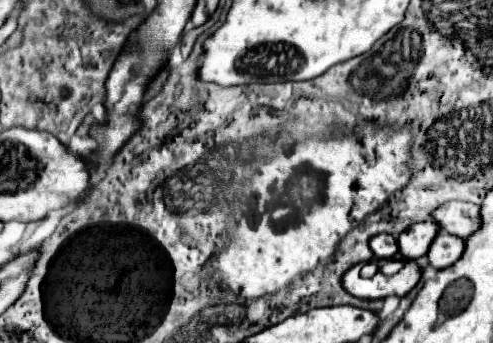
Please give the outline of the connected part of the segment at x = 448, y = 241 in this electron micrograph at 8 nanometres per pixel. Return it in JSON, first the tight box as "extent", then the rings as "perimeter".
{"extent":[427,231,465,269],"perimeter":[[[445,231],[437,233],[437,237],[433,239],[429,253],[427,253],[429,265],[435,269],[445,269],[445,267],[453,265],[461,257],[461,253],[465,249],[463,245],[465,245],[465,241],[457,239],[455,235],[445,235]]]}

